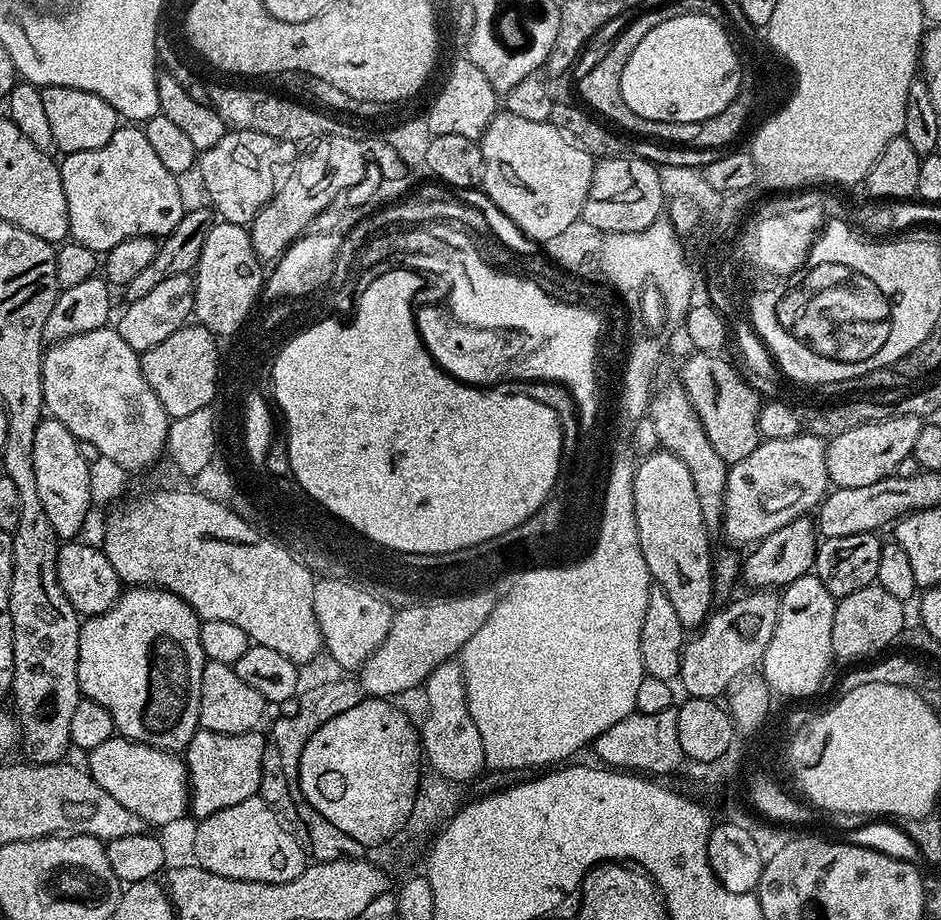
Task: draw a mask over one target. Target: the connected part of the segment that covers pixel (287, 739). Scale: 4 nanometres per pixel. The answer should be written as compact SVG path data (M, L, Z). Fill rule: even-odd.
M343 676L327 684L320 684L299 695L300 700L296 710L292 714L286 714L275 720L272 726L272 738L270 740L280 755L280 766L288 780L290 794L297 804L298 815L304 821L310 837L310 844L307 849L311 859L320 863L322 861L340 861L343 859L363 859L367 855L367 847L351 838L348 834L334 826L329 819L322 817L314 806L310 806L301 793L300 770L302 752L306 743L314 736L318 729L326 724L331 718L336 718L343 711L356 706L358 702L365 699L366 693L360 682L355 678Z

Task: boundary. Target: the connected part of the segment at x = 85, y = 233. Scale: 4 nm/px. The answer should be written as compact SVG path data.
M120 126L98 150L69 152L59 161L62 190L66 194L66 210L70 218L68 227L71 239L82 246L90 246L97 254L109 252L118 242L135 236L155 236L163 238L172 233L186 211L184 196L180 193L181 181L154 155L150 142L140 126Z

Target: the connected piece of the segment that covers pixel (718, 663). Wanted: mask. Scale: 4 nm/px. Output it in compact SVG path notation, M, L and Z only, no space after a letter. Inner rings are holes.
M754 590L748 595L741 600L733 599L727 606L717 607L704 627L693 635L696 637L685 643L678 680L684 683L689 697L701 696L707 700L723 697L735 680L751 673L755 669L752 667L763 661L774 626L778 626L780 598L772 590Z

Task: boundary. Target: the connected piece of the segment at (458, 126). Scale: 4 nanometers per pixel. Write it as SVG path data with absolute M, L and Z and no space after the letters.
M461 58L449 70L440 93L433 98L432 105L426 112L429 130L433 136L462 134L462 138L479 141L498 113L496 99L498 93L494 86L490 86L490 78L486 78L486 74L482 74L482 70L478 70L478 66L474 66L472 60Z

